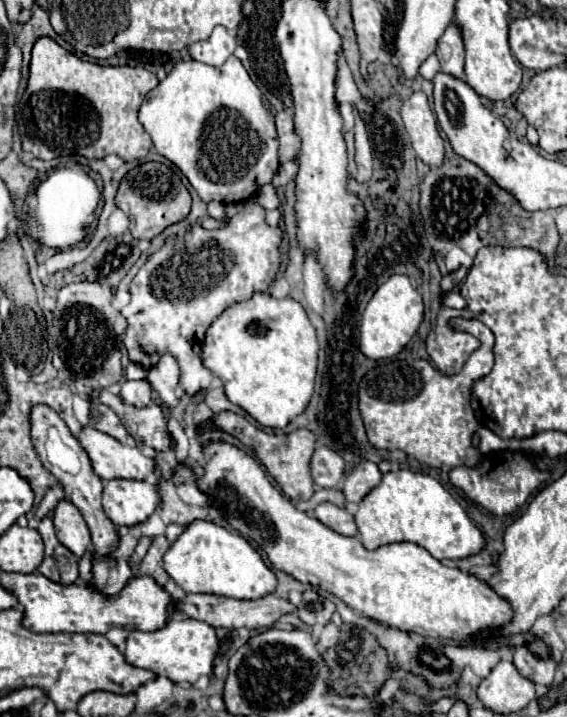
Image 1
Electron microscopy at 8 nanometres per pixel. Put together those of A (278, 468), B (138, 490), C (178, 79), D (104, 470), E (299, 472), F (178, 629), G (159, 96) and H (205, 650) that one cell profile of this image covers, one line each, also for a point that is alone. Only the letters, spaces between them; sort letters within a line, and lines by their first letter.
A E
B
C G
D
F H

